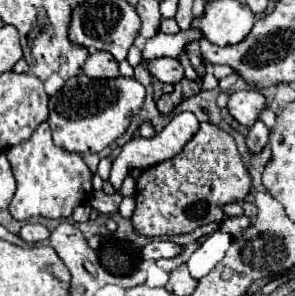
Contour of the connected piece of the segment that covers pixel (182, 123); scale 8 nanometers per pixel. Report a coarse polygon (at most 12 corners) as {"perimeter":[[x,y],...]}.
{"perimeter":[[178,113],[154,137],[132,137],[112,163],[120,189],[134,169],[182,151],[198,131],[194,113]]}

